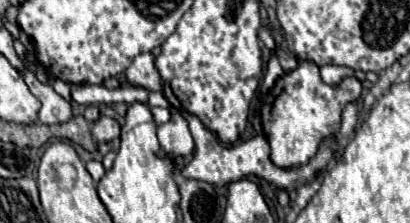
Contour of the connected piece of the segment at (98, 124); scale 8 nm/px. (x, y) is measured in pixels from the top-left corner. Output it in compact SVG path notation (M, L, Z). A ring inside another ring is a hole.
M98 119L92 125L92 137L100 143L110 143L120 135L120 125L116 119Z

